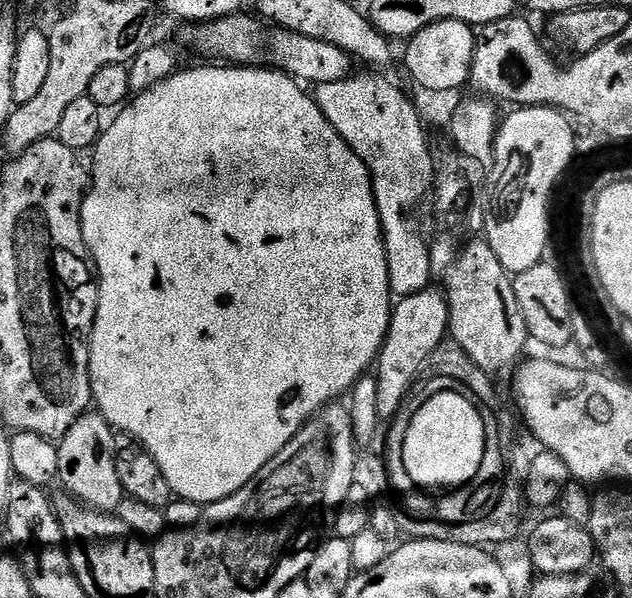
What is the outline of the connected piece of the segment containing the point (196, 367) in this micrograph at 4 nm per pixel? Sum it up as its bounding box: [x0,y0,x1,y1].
[82,66,394,506]

